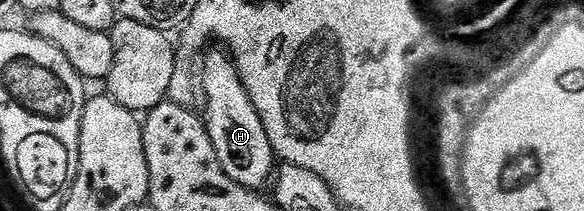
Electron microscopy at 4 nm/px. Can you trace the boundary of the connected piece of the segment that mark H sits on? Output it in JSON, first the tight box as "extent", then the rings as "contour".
{"extent":[200,51,276,192],"contour":[[[214,51],[203,61],[200,91],[206,94],[206,132],[208,137],[212,137],[212,145],[224,173],[228,173],[232,181],[249,187],[252,191],[261,192],[262,186],[266,182],[267,186],[275,174],[276,156],[268,141],[264,121],[260,121],[260,113],[256,113],[252,101],[246,95],[246,88],[238,77],[238,67],[229,54],[221,55]]]}

